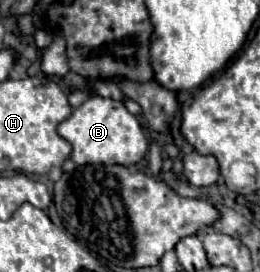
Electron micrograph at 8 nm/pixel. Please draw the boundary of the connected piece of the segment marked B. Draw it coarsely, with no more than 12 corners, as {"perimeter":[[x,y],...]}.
{"perimeter":[[91,96],[59,124],[75,164],[137,164],[149,148],[123,102]]}

